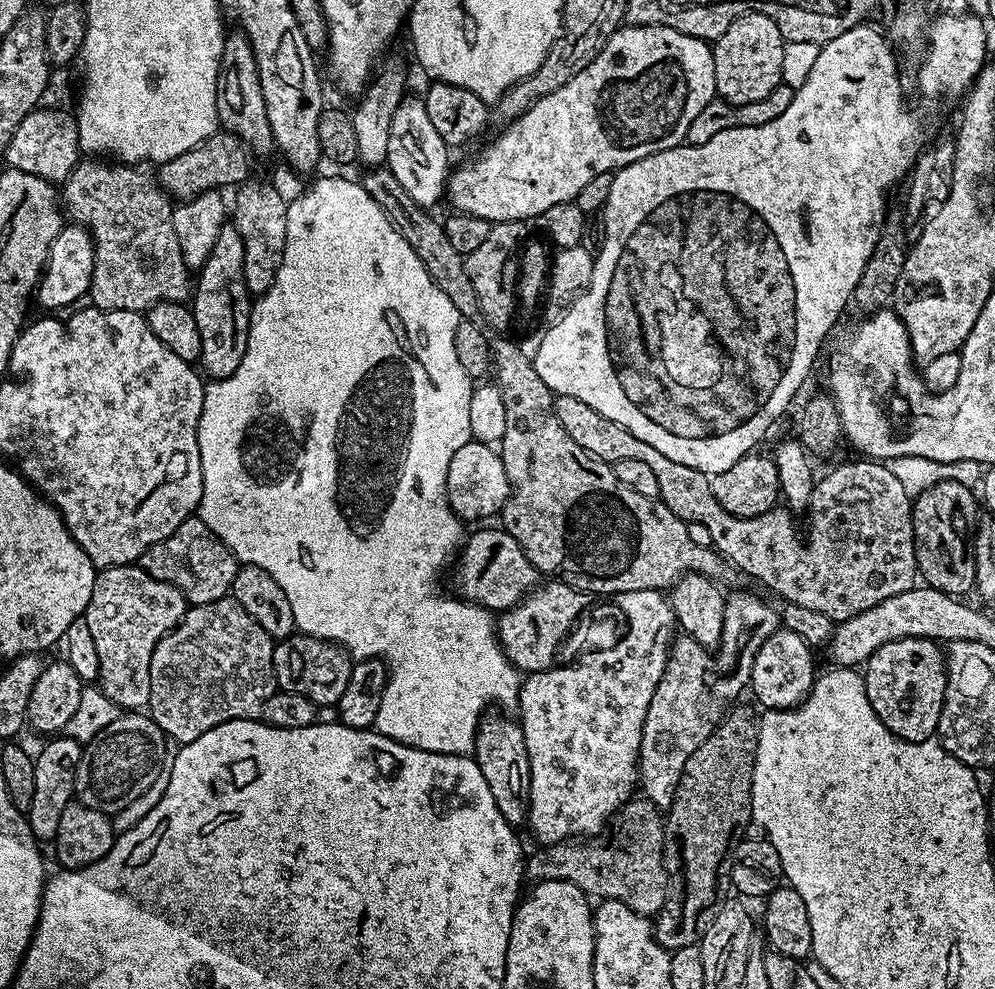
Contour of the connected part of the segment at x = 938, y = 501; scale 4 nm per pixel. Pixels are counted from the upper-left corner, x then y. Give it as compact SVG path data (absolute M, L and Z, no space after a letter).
M937 480L935 484L930 484L928 487L923 488L921 492L915 493L914 499L912 500L913 542L916 544L916 564L919 568L919 575L927 587L937 588L957 598L967 597L967 592L971 593L976 586L976 559L974 558L974 550L972 549L972 537L976 531L978 511L976 512L976 496L972 491L973 489L969 485L963 484L962 482Z

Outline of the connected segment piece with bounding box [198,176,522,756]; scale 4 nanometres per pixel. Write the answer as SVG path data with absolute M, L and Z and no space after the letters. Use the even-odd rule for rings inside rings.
M328 176L325 178L324 196L318 197L317 200L312 196L304 196L301 198L300 204L289 203L287 205L286 242L280 255L280 265L274 274L274 282L270 286L270 290L265 292L252 305L252 321L248 331L246 354L242 354L242 362L238 366L238 370L234 370L234 374L230 374L224 380L209 383L204 393L204 405L198 422L198 450L200 451L200 461L202 462L202 486L204 487L198 509L198 518L236 555L236 559L241 565L253 564L266 570L274 578L274 582L278 582L278 586L282 586L282 594L286 594L286 602L290 602L290 610L294 614L296 628L303 635L317 636L320 640L335 642L347 649L357 661L364 660L367 656L380 656L383 654L384 648L390 655L400 656L396 660L396 665L392 668L392 677L389 678L388 685L383 685L380 694L380 705L376 711L375 731L390 737L392 740L397 740L400 744L409 744L415 748L430 750L431 752L462 756L472 751L476 741L476 726L480 722L482 713L487 709L484 707L488 703L515 705L520 699L520 685L522 683L521 673L506 658L506 654L500 648L499 639L494 635L493 613L481 605L472 603L470 600L457 598L455 595L452 595L453 597L444 596L443 590L440 589L440 567L448 559L450 559L449 561L453 559L454 553L462 544L462 532L460 536L462 521L448 507L444 483L450 466L450 458L454 458L454 454L458 454L458 450L462 450L462 446L466 446L472 440L472 435L470 434L470 398L472 397L474 380L473 377L466 374L466 370L462 370L462 362L458 362L458 350L454 350L454 334L458 330L462 319L460 312L454 306L454 302L450 302L450 298L446 294L442 294L442 290L434 282L432 275L428 273L428 268L422 262L422 258L418 258L418 254L412 249L412 243L404 237L403 231L394 223L393 217L383 210L372 212L372 208L374 209L374 200L370 192L355 184L354 181L343 180L340 176ZM384 628L428 629L425 630L424 637L417 644L412 644L408 648L407 642L399 640L396 636L390 637L384 644Z

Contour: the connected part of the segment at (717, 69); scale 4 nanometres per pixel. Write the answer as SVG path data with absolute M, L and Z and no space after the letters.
M749 12L747 16L738 17L726 34L715 40L712 48L716 96L727 104L745 104L766 98L766 94L782 82L785 43L784 35L766 14Z

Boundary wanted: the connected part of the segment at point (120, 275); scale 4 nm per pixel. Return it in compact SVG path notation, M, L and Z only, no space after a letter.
M100 158L88 159L77 164L68 179L63 181L62 196L68 199L71 219L81 226L87 226L98 245L96 265L92 271L91 303L103 309L144 310L159 300L187 301L190 296L190 269L184 265L182 250L178 250L178 238L172 225L173 205L169 197L155 183L148 184L147 178L139 176L136 173L139 171L131 167L119 163L103 164Z

